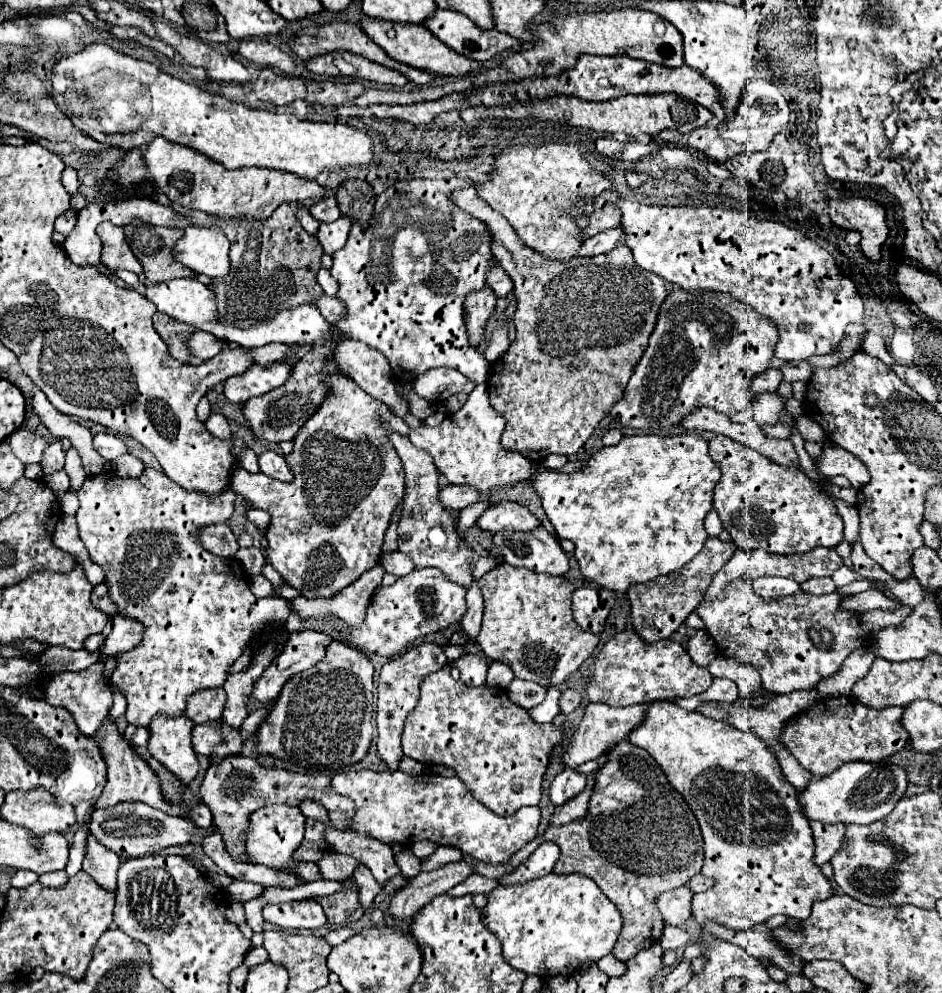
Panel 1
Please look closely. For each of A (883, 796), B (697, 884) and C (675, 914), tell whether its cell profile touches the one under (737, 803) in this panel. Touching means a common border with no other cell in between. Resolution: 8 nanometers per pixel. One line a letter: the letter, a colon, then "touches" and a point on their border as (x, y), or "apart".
A: touches (802, 807)
B: touches (711, 878)
C: touches (690, 905)

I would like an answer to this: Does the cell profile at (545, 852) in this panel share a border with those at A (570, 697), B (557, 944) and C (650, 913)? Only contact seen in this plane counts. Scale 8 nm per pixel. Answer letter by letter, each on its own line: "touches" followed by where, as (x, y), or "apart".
A: apart
B: touches (525, 881)
C: touches (533, 851)

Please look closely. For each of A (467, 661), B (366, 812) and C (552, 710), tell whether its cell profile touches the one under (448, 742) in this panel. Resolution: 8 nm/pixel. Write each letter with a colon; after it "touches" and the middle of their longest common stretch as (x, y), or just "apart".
A: touches (470, 685)
B: touches (487, 806)
C: touches (534, 720)

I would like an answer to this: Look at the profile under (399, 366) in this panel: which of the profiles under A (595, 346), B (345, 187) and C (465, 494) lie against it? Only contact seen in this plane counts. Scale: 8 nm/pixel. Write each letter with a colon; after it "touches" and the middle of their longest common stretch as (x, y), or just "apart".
A: touches (471, 214)
B: touches (369, 217)
C: apart

